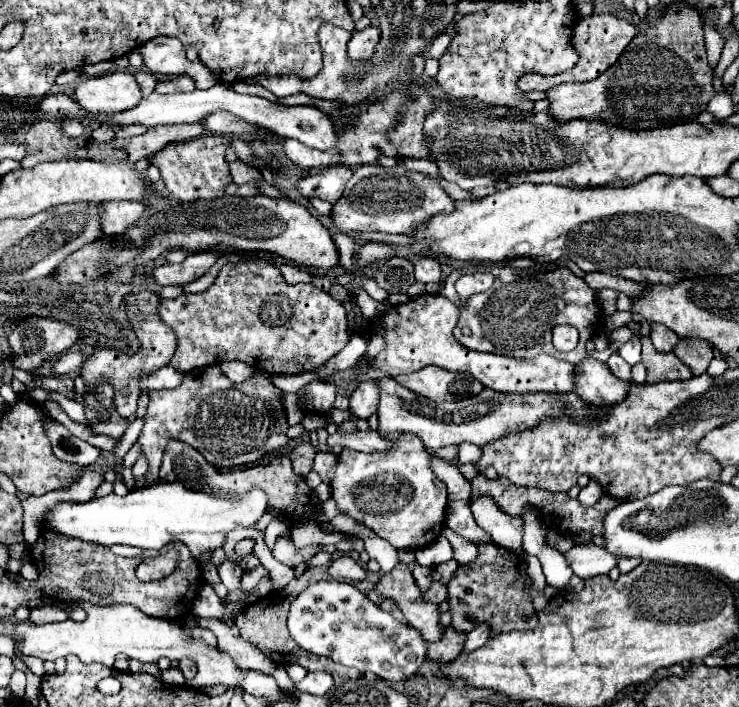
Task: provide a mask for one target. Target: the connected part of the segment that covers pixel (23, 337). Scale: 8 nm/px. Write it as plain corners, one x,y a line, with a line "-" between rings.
30,315
30,317
24,317
20,319
12,333
10,333
10,353
14,355
12,359
12,365
16,369
24,369
24,371
36,371
38,367
42,367
46,361
52,361
54,357
62,355
64,351
68,351
76,341
78,341
80,333
76,327
68,325
68,323
62,323
58,319
50,319
50,317
36,317
36,315

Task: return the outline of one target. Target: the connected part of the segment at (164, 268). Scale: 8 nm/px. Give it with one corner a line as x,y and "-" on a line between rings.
208,251
208,253
194,253
188,255
182,263
172,265
164,263
154,271
154,281
162,287
166,285
186,285
192,283
194,279
202,277
216,261
220,253
218,251

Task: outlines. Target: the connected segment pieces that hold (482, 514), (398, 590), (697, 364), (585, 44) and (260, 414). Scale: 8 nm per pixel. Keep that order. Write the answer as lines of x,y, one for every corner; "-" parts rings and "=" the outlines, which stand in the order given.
478,497
470,505
476,523
484,529
496,545
508,551
522,551
522,535
524,535
524,521
520,517
508,517
502,513
490,497
=
398,563
392,571
382,575
378,593
386,599
396,601
408,625
416,627
426,641
440,641
446,627
440,625
438,605
424,601
422,591
418,589
408,565
=
680,337
680,341
674,347
674,355
682,359
692,369
694,375
702,375
706,373
706,367
714,357
714,349
712,345
708,345
708,341
696,341
694,337
690,339
=
590,15
590,17
582,17
578,19
578,23
574,25
574,35
572,35
572,43
580,55
580,61
554,77
544,77
544,75
524,75
518,81
518,87
526,93
526,91
548,91
558,83
564,81
592,81
596,79
600,73
604,73
610,65
616,63
616,59
620,57
620,53
626,49
626,45
632,41
632,37
636,35
636,27
632,23
628,23
626,19
618,19
614,15
=
218,365
216,367
206,367
202,371
202,375
196,375
196,377
192,377
188,373
182,379
180,387
150,391
146,425
144,425
144,429
138,437
138,443
144,449
142,455
148,459
148,475
144,479
148,483
158,481
162,453
164,453
164,447
170,439
178,439
178,441
188,443
190,447
200,451
210,465
214,465
218,469
234,469
234,467
242,467
242,465
248,465
248,463
256,463
266,453
282,451
284,447
288,447
290,439
288,439
286,431
288,431
288,421
286,421
286,411
284,411
284,405
282,405
282,391
272,385
272,379
270,379
268,373
254,371
254,375
250,379
246,379
244,383
232,383
220,371

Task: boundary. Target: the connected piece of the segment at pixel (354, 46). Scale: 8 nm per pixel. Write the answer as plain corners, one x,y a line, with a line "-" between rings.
376,25
366,27
364,31
354,31
348,41
348,57
350,59
368,59
374,55
374,47
380,39
380,31

